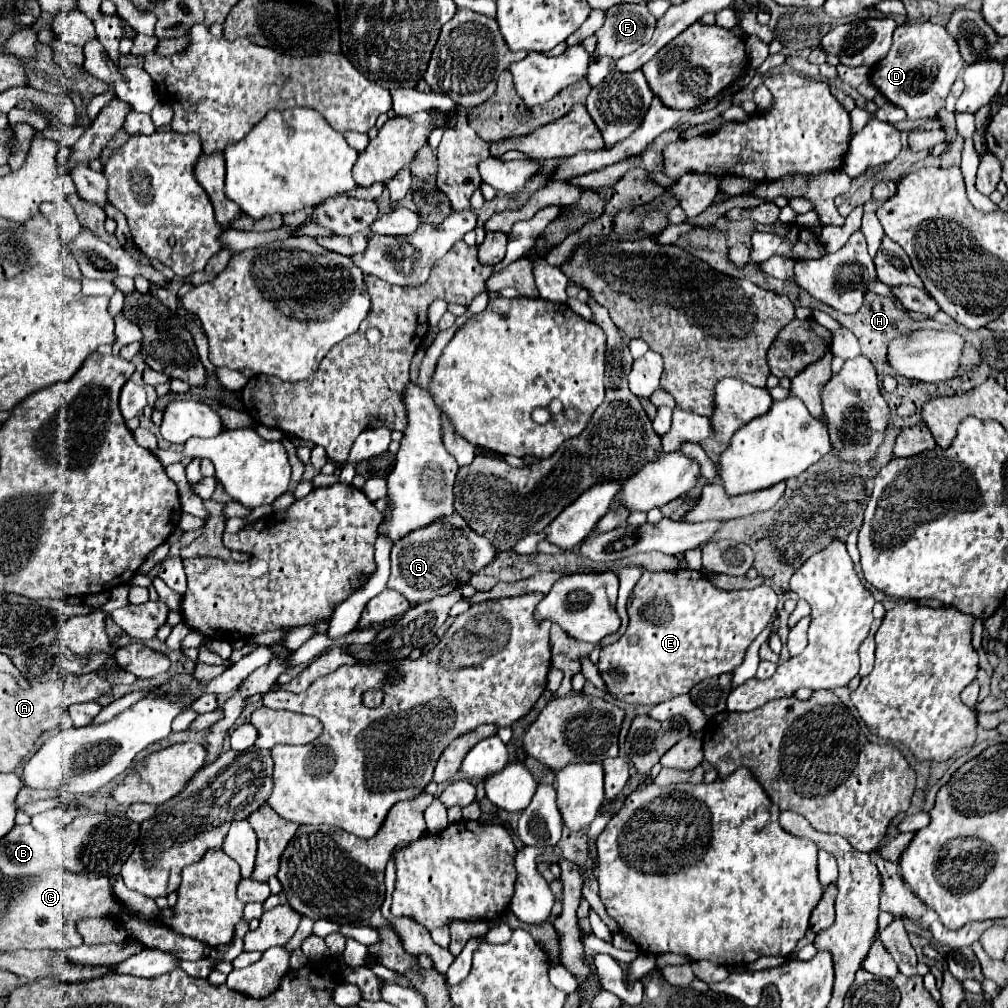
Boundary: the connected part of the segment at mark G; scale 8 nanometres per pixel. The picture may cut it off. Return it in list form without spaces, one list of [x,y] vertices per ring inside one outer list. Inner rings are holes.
[[[453,514],[431,524],[429,528],[411,532],[391,550],[391,576],[387,588],[397,590],[409,602],[427,602],[435,596],[451,592],[461,582],[467,582],[475,572],[481,572],[493,560],[493,548],[485,536],[471,532],[467,522]]]

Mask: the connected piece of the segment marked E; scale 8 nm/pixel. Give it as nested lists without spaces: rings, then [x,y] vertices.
[[[697,570],[645,572],[635,584],[629,602],[629,626],[625,634],[611,646],[601,650],[597,668],[611,696],[631,704],[661,704],[679,694],[689,694],[695,684],[721,672],[733,672],[749,644],[767,628],[777,608],[777,592],[765,584],[753,590],[721,590],[715,588]]]

